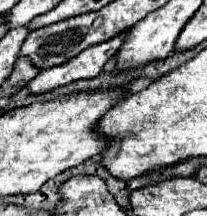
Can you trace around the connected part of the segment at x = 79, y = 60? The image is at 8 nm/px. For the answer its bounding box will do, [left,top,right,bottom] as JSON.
[28,31,128,93]

